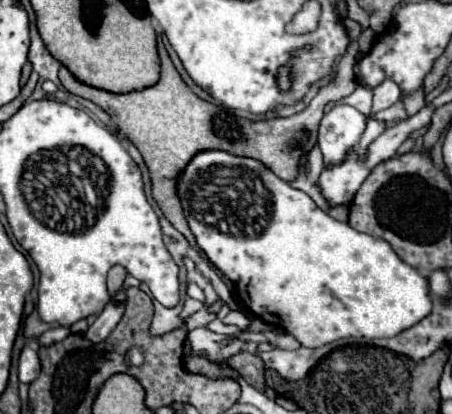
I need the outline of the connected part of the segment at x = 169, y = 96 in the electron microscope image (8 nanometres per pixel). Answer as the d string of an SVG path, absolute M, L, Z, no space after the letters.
M349 18L343 20L343 24L349 32L351 44L337 66L335 82L329 86L323 86L303 112L293 114L289 118L275 116L273 120L245 120L245 118L235 116L227 108L219 108L215 104L201 100L181 80L181 76L175 70L161 40L159 40L161 80L155 86L139 90L139 92L129 92L129 94L111 94L111 92L103 92L103 90L77 82L73 78L73 74L67 70L67 90L71 94L87 98L93 104L97 104L99 108L103 108L113 118L113 122L119 126L119 130L139 148L139 152L145 158L145 164L151 170L155 202L161 206L165 218L189 242L195 242L195 238L185 222L181 202L177 200L177 174L181 174L181 170L185 170L185 166L189 164L189 158L193 158L193 154L199 154L201 150L225 150L233 156L245 156L245 158L259 160L267 168L271 168L281 180L293 182L299 172L301 156L309 154L311 148L317 144L317 130L319 130L319 122L323 118L323 106L327 102L337 102L337 100L349 96L357 86L357 78L353 74L353 64L355 64L355 56L359 52L357 38L361 34L361 26L359 26L359 22L349 20Z

